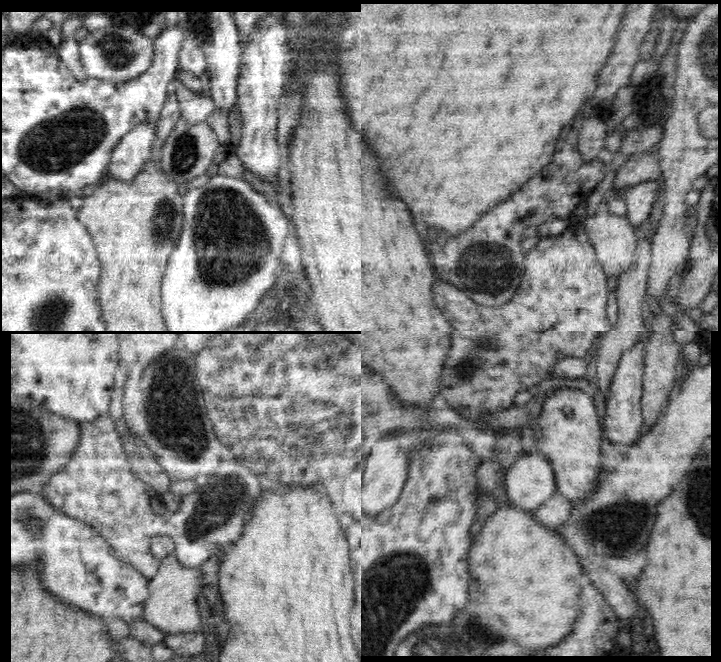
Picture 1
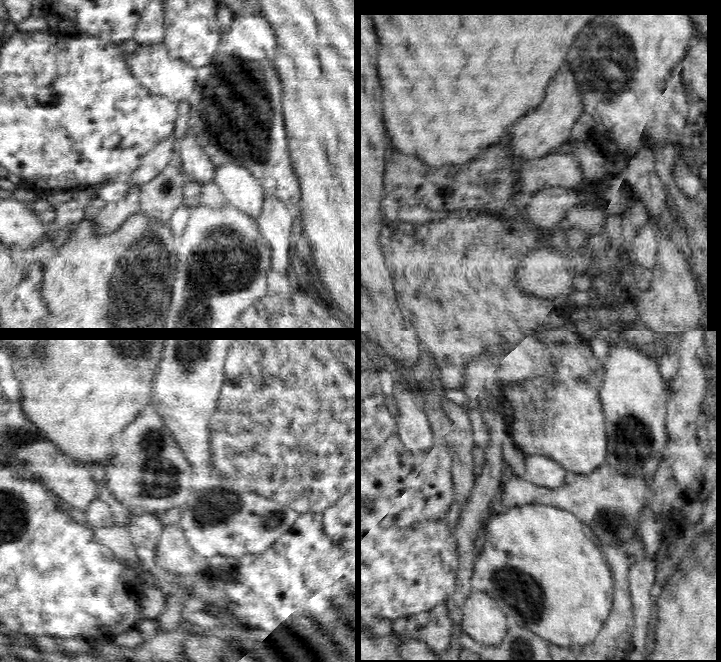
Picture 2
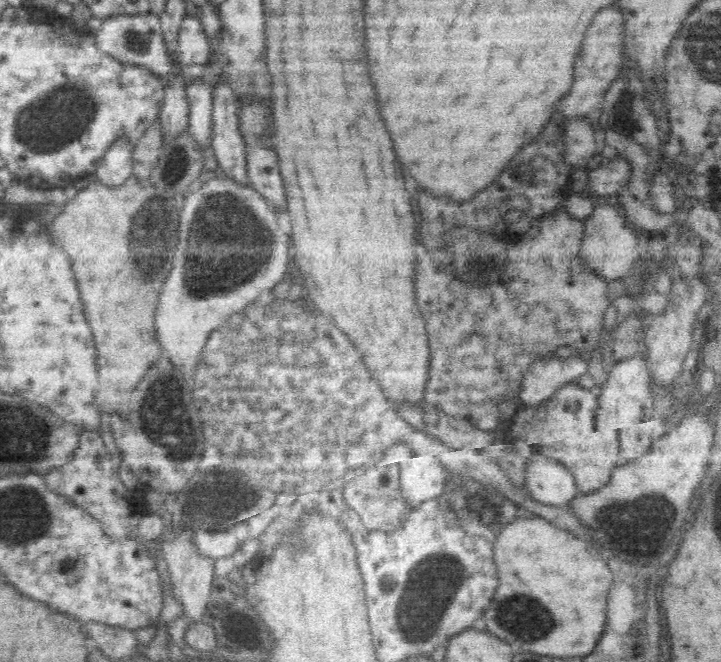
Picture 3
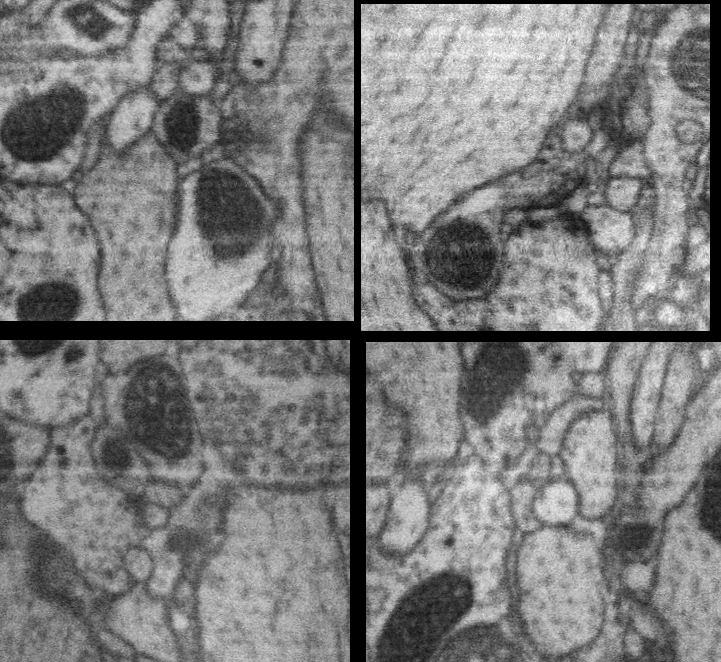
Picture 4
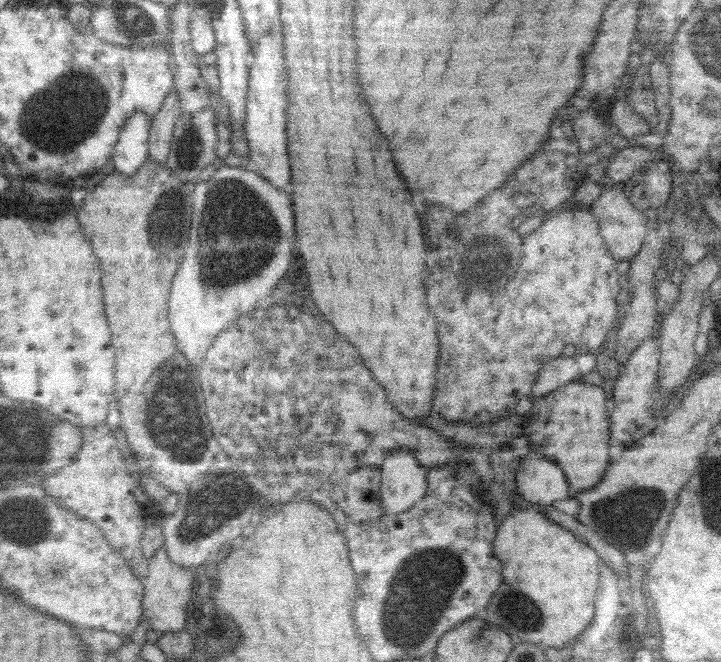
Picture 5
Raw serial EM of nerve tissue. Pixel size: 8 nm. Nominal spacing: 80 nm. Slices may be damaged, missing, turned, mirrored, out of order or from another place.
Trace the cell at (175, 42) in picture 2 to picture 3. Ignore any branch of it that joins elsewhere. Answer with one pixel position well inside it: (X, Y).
(193, 46)

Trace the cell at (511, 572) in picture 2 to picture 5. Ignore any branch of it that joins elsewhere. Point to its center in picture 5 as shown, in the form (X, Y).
(550, 579)

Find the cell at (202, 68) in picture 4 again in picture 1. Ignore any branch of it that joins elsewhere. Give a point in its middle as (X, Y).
(197, 107)

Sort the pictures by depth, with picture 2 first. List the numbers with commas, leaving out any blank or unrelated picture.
2, 3, 5, 1, 4

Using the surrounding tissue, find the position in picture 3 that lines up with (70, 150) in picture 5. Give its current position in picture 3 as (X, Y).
(55, 158)

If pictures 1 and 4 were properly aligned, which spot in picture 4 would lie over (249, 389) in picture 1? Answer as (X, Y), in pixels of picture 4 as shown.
(236, 389)

